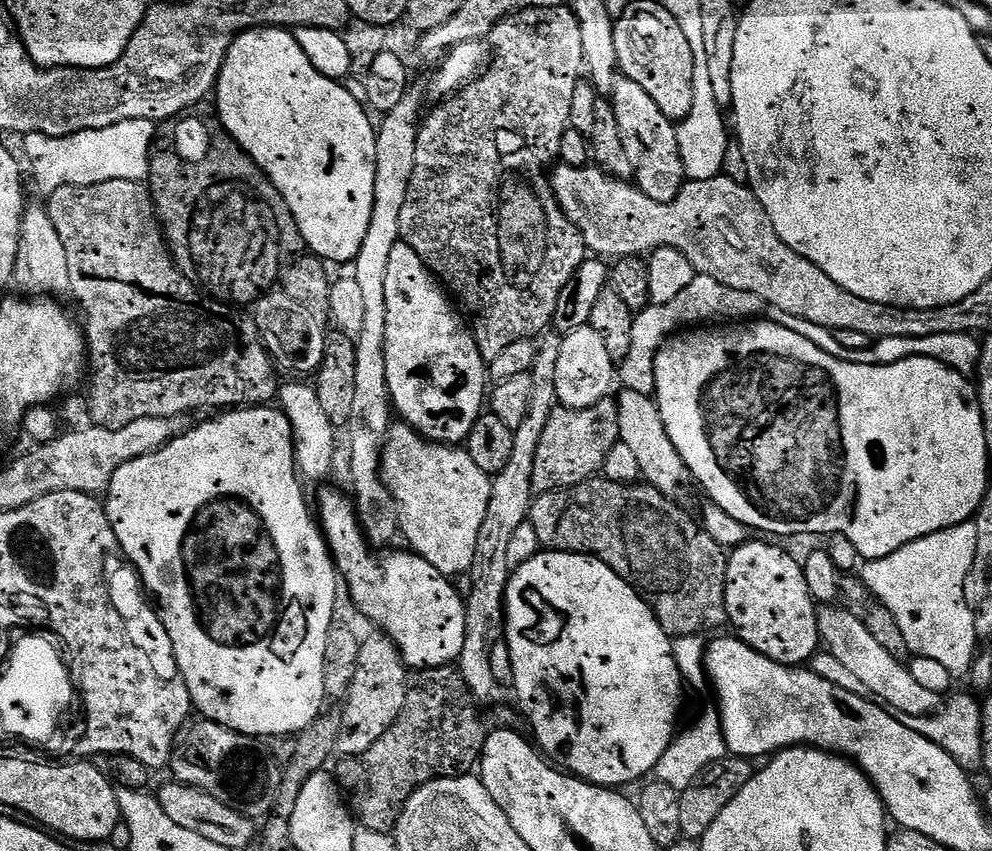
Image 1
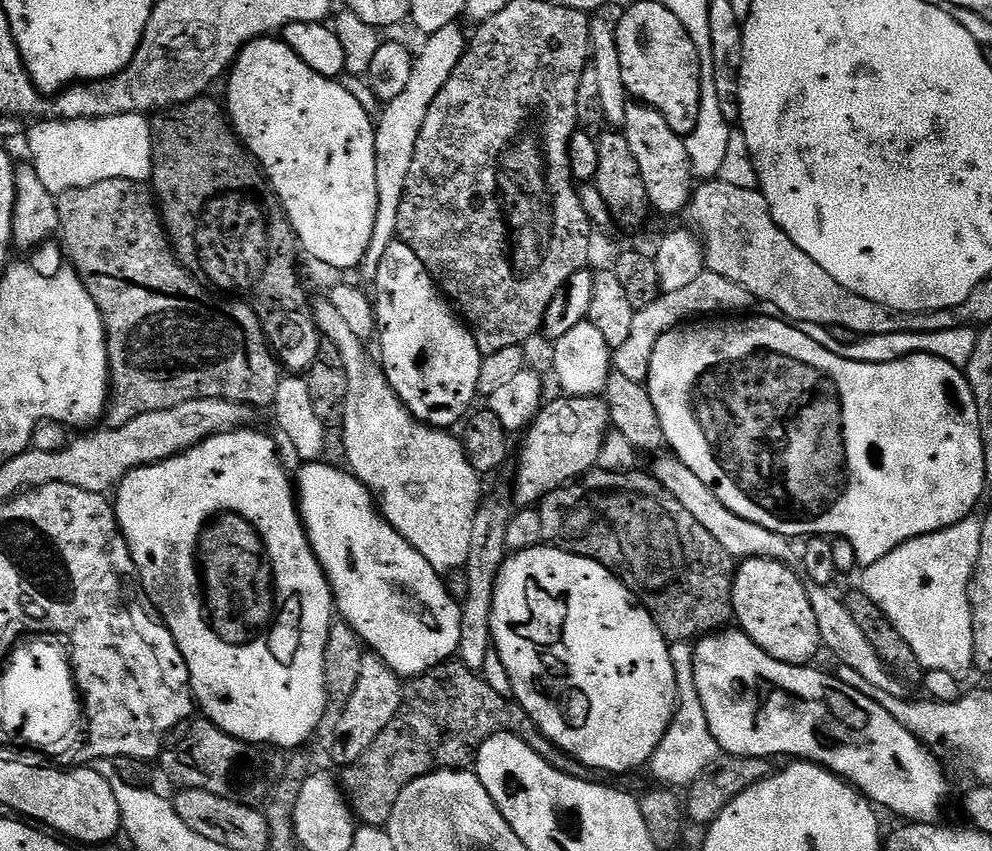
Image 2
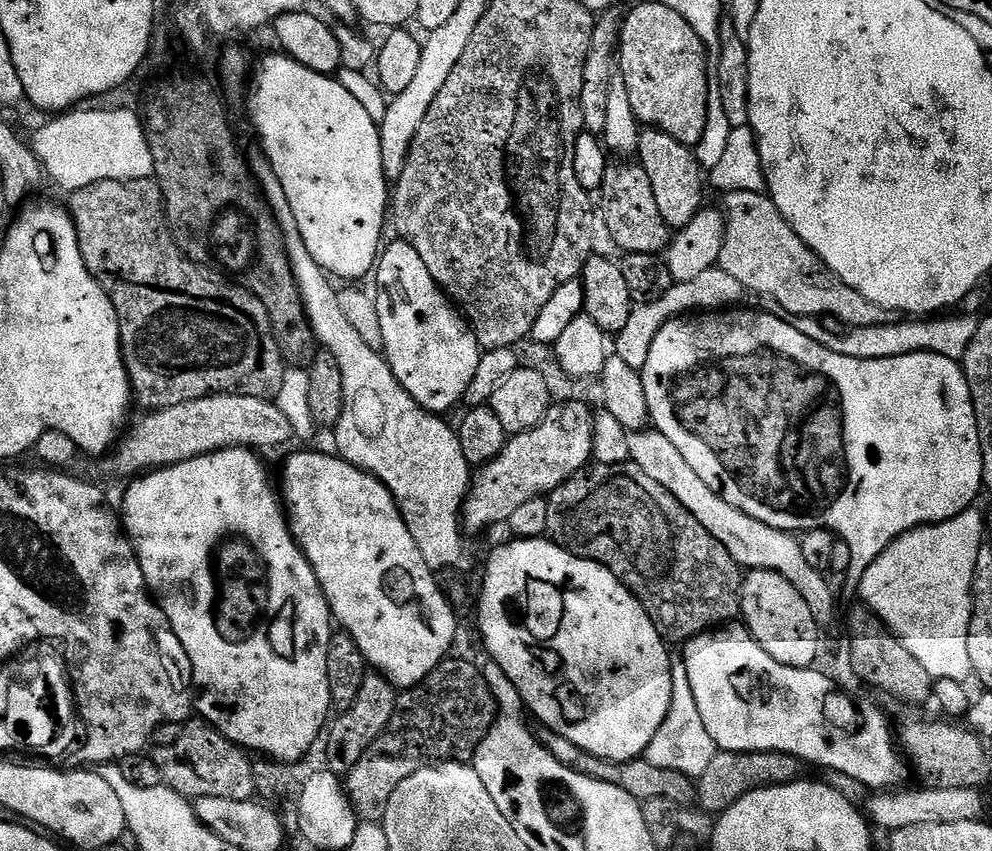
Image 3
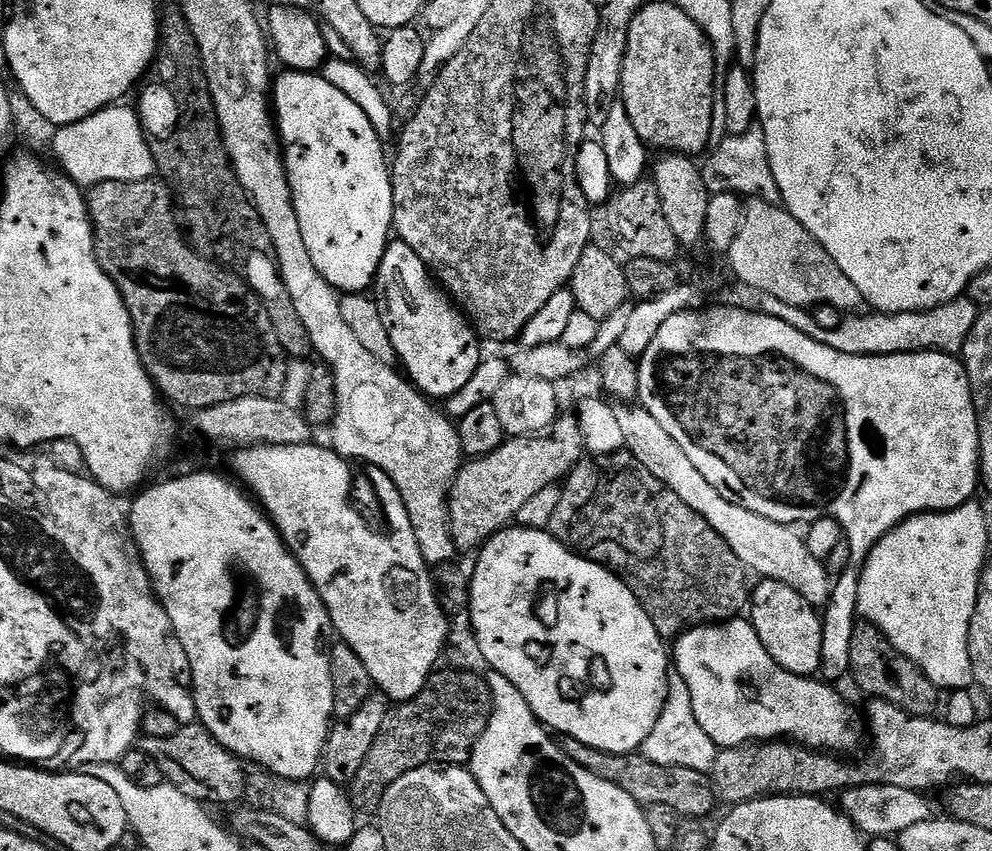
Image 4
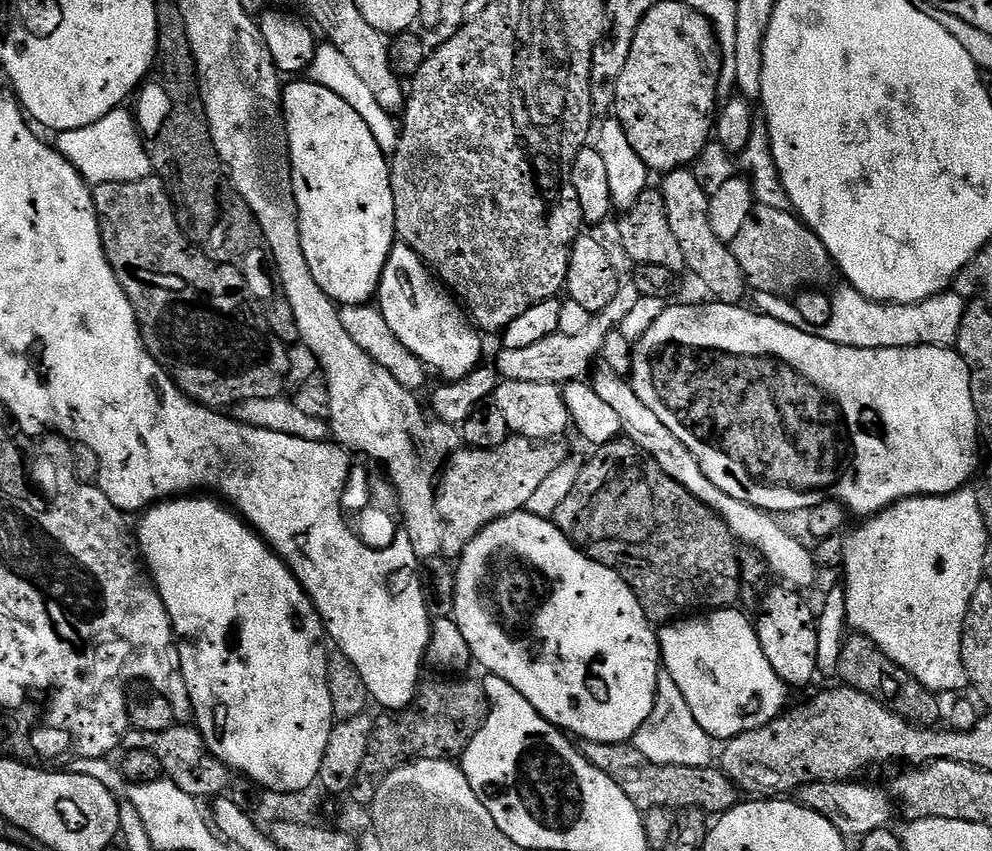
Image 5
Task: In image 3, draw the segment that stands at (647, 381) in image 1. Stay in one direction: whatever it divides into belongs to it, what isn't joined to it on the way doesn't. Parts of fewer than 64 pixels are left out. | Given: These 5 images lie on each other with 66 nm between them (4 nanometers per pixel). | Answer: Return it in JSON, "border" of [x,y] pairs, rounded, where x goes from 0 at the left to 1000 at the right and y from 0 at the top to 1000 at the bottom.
{"border":[[[725,313],[704,322],[696,331],[678,333],[676,340],[662,354],[638,361],[635,378],[631,378],[631,383],[627,383],[627,388],[620,391],[621,409],[619,409],[619,416],[623,421],[627,421],[627,425],[631,425],[631,430],[647,435],[651,430],[655,407],[659,402],[659,397],[663,397],[663,388],[667,388],[667,383],[671,383],[676,376],[689,373],[691,369],[705,367],[714,369],[719,364],[737,363],[739,360],[745,358],[742,356],[749,348],[752,348],[752,340],[744,330],[744,327],[737,325]]]}

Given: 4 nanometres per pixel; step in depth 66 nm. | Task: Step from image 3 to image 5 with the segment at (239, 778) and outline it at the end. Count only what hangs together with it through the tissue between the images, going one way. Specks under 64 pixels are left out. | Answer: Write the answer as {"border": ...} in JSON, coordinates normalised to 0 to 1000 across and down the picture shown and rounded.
{"border":[[[174,853],[162,860],[133,858],[127,866],[127,874],[129,879],[147,881],[155,886],[155,891],[161,897],[162,908],[172,917],[175,924],[179,924],[179,928],[188,933],[199,938],[205,938],[205,935],[217,938],[231,925],[231,902],[212,882],[208,872],[202,866],[201,855],[197,853]]]}

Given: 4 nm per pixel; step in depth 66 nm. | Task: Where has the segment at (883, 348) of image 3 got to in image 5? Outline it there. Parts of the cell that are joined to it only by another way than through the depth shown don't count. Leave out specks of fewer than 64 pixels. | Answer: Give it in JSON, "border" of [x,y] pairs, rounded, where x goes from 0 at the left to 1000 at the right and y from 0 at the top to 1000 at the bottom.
{"border":[[[850,336],[838,349],[835,381],[825,388],[833,402],[858,409],[922,409],[924,404],[959,408],[965,403],[975,354],[962,341],[933,350],[927,357],[886,357],[874,353],[858,336]]]}

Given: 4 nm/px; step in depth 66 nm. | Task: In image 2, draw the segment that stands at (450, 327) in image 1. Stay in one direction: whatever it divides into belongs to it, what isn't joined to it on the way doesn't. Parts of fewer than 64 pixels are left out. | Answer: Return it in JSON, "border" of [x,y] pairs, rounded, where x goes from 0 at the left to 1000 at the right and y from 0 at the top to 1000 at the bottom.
{"border":[[[402,280],[389,289],[389,298],[385,298],[385,308],[381,308],[377,333],[379,389],[383,400],[381,423],[393,454],[419,494],[435,503],[459,504],[459,498],[463,499],[477,483],[476,474],[482,470],[482,439],[486,420],[475,385],[458,365],[440,328],[429,317],[425,303],[421,303],[421,298],[417,298],[417,294],[413,294],[413,289],[409,289]]]}

